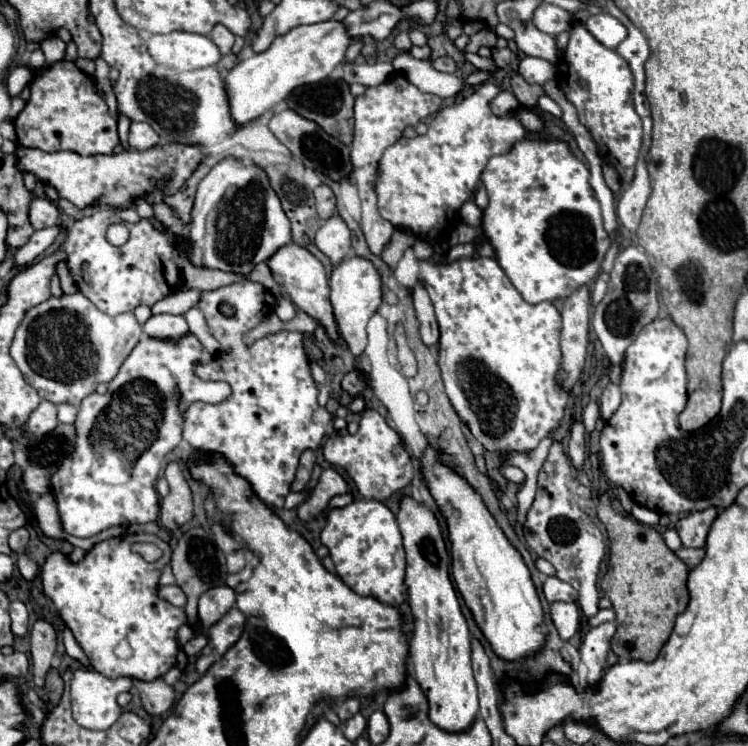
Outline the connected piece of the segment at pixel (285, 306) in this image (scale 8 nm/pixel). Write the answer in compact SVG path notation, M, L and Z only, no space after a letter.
M280 297L278 305L276 305L276 315L280 317L280 321L290 321L296 315L296 307L288 297Z

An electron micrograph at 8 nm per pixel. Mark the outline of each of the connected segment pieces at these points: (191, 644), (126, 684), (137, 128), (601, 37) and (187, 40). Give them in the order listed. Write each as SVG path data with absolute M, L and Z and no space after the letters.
M198 635L194 639L190 639L186 645L182 645L182 651L188 655L188 657L196 657L200 655L200 651L208 645L208 639L204 635Z
M78 669L74 671L74 679L72 679L72 713L78 725L82 725L84 729L108 729L112 727L120 713L122 707L118 705L116 697L122 691L130 691L132 689L132 679L128 677L118 677L118 679L108 679L98 675L96 671L88 671L88 669Z
M132 123L130 125L130 135L128 135L128 143L132 149L144 151L146 147L154 147L160 143L158 133L148 125L148 123Z
M608 13L592 15L592 17L588 17L588 21L584 25L608 49L614 49L628 35L626 27L618 19L614 19L612 15L608 15Z
M174 31L166 35L152 35L146 43L150 57L164 67L178 71L194 71L216 65L222 57L220 49L206 35Z

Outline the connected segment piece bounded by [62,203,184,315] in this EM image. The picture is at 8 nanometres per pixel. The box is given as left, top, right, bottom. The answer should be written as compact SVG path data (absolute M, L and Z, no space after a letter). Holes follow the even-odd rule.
M164 203L154 205L154 215L158 221L164 223L168 233L160 233L152 227L148 219L140 223L126 223L108 207L100 207L92 217L84 217L74 223L68 231L62 249L68 253L68 269L74 277L78 291L84 293L100 311L108 315L120 315L126 311L134 311L138 305L154 305L156 301L168 297L172 293L170 285L164 277L162 261L156 253L158 235L162 241L168 241L174 235L180 235L184 225L178 217L172 215L172 209ZM112 223L124 223L130 229L130 239L122 247L114 247L106 241L106 229Z

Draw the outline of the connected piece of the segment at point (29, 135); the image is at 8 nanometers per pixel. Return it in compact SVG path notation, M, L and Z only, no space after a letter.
M70 61L52 63L30 87L30 99L22 113L16 117L16 133L22 147L36 147L42 151L74 151L78 155L102 155L112 153L118 145L116 119L108 113L104 99L98 95L96 85L90 75L80 71Z

